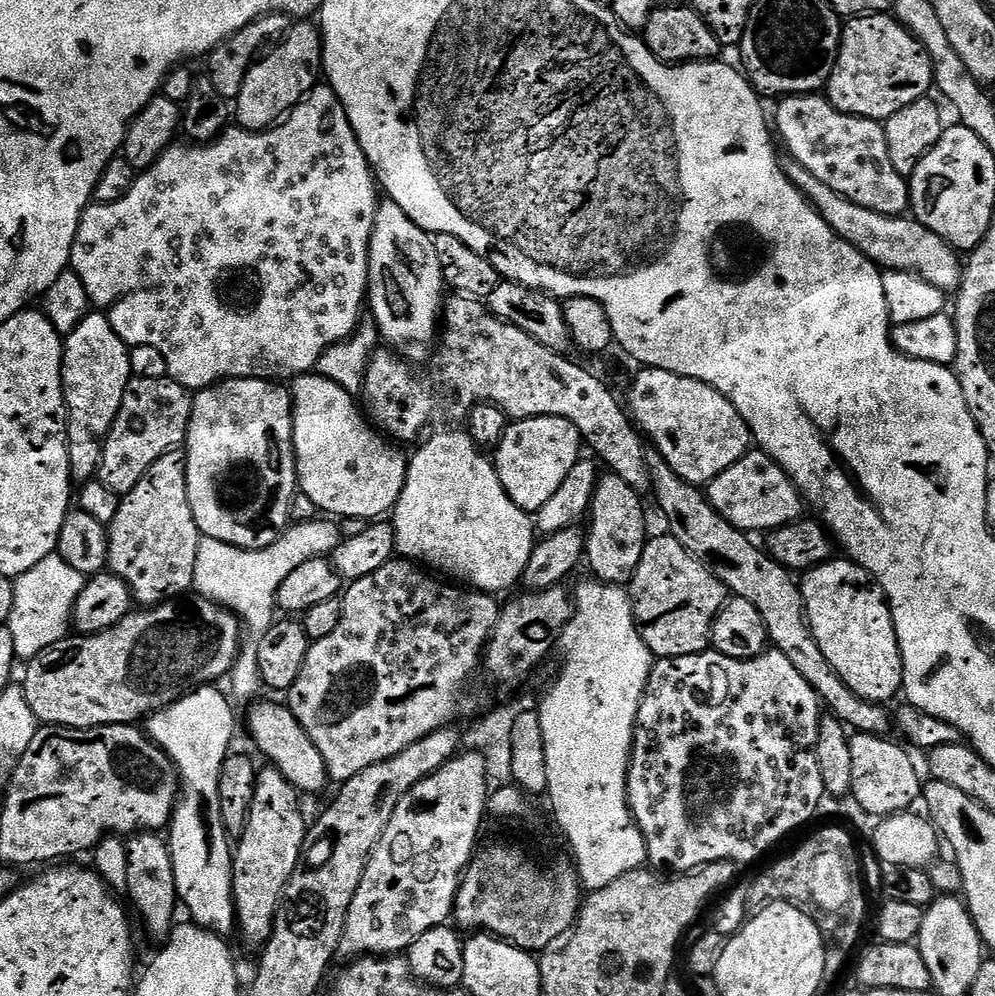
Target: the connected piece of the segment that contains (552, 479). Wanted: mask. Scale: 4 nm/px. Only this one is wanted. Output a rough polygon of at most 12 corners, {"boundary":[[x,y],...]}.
{"boundary":[[566,418],[509,423],[496,473],[523,512],[546,506],[581,460]]}

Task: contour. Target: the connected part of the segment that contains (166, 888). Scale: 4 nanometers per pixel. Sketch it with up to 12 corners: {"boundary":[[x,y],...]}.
{"boundary":[[160,832],[127,837],[127,899],[157,942],[177,923],[174,862]]}

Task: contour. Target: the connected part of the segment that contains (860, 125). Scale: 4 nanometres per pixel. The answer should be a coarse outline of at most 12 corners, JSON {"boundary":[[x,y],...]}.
{"boundary":[[785,96],[775,131],[830,190],[909,211],[881,121]]}

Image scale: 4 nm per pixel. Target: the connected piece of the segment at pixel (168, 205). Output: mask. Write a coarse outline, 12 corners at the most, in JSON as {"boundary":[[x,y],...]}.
{"boundary":[[332,88],[173,142],[71,271],[184,388],[362,319],[378,181]]}

